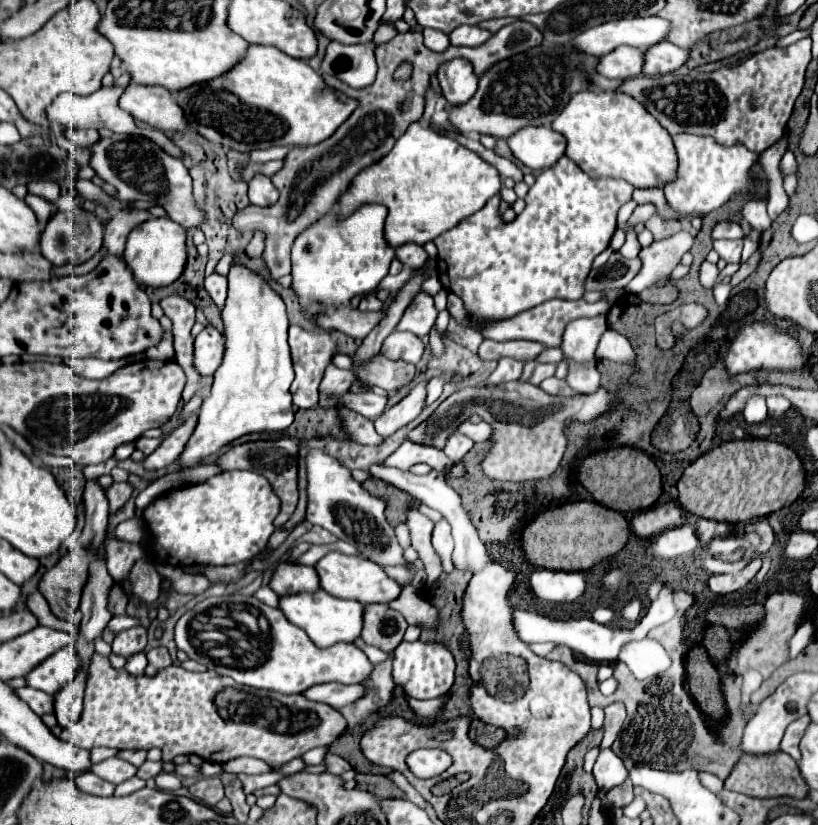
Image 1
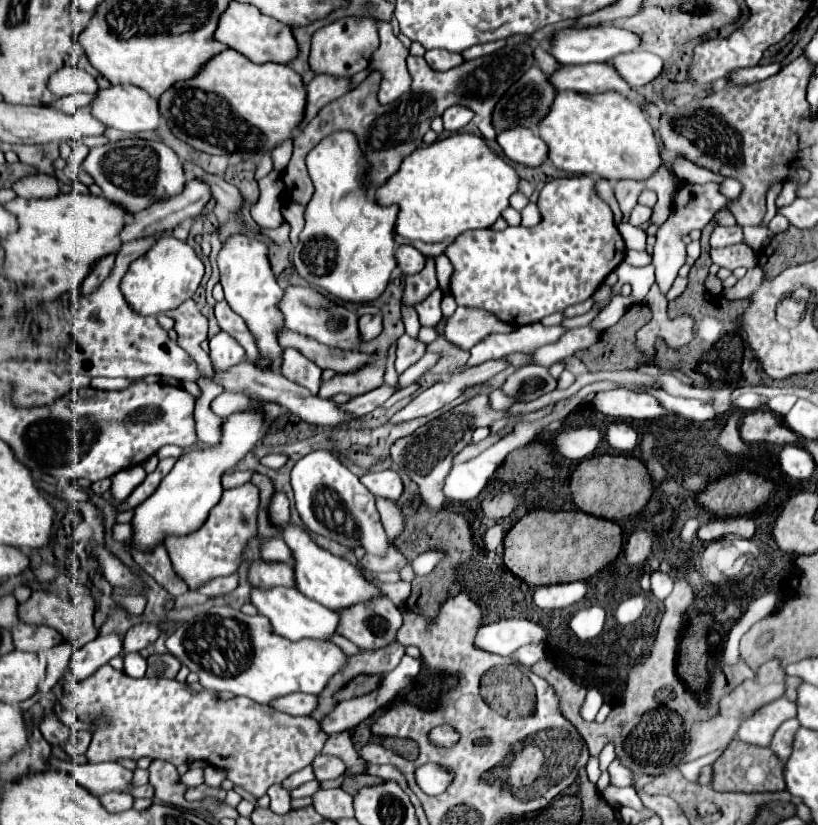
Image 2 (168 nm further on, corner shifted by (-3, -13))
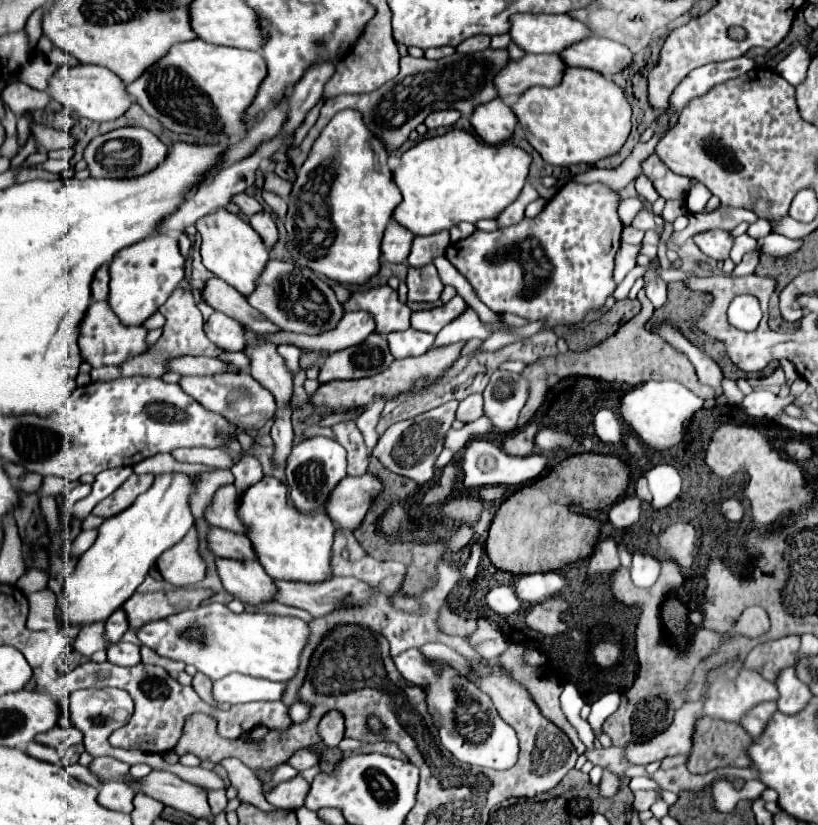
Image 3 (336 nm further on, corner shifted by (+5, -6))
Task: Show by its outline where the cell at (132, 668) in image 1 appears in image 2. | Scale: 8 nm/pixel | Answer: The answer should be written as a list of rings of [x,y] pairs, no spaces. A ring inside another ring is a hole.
[[[127,653],[123,657],[123,671],[131,677],[143,677],[145,671],[147,671],[147,661],[141,653]]]

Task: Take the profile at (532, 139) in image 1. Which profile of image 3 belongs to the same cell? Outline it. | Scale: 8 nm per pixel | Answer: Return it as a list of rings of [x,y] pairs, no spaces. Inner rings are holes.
[[[495,98],[491,104],[481,104],[473,112],[471,124],[487,144],[503,144],[513,138],[517,116],[511,106],[507,106],[501,98]]]

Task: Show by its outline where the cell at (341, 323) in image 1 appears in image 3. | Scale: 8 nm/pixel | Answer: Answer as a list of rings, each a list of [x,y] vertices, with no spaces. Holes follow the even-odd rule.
[[[269,260],[257,290],[247,298],[247,302],[267,316],[267,320],[271,320],[275,326],[309,336],[333,330],[345,314],[335,292],[323,278],[309,268],[299,268],[295,262],[281,260]]]

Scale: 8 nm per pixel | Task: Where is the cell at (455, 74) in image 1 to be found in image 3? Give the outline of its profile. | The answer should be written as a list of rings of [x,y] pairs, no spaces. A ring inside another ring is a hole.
[[[437,110],[431,112],[425,120],[427,128],[439,128],[439,126],[453,126],[457,120],[461,118],[461,114],[457,110]]]

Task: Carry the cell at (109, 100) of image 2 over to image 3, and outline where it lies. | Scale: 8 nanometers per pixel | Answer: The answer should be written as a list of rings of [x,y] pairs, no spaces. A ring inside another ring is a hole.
[[[81,64],[75,68],[61,66],[51,78],[47,92],[53,100],[61,102],[65,108],[69,108],[79,118],[89,118],[93,122],[117,120],[133,106],[133,98],[127,94],[123,80],[107,68],[91,66],[91,64]]]

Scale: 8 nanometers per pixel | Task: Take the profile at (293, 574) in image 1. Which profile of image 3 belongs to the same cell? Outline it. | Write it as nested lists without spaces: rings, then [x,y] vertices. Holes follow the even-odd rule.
[[[211,528],[209,548],[219,558],[229,558],[229,560],[257,560],[253,544],[251,544],[251,540],[247,540],[247,536],[235,534],[235,532],[227,532],[227,530],[221,530],[221,528]]]

